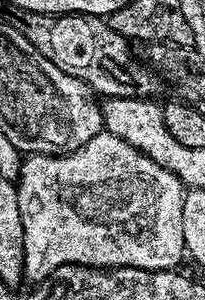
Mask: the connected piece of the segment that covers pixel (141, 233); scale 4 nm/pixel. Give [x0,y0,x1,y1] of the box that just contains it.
[16,132,186,284]

